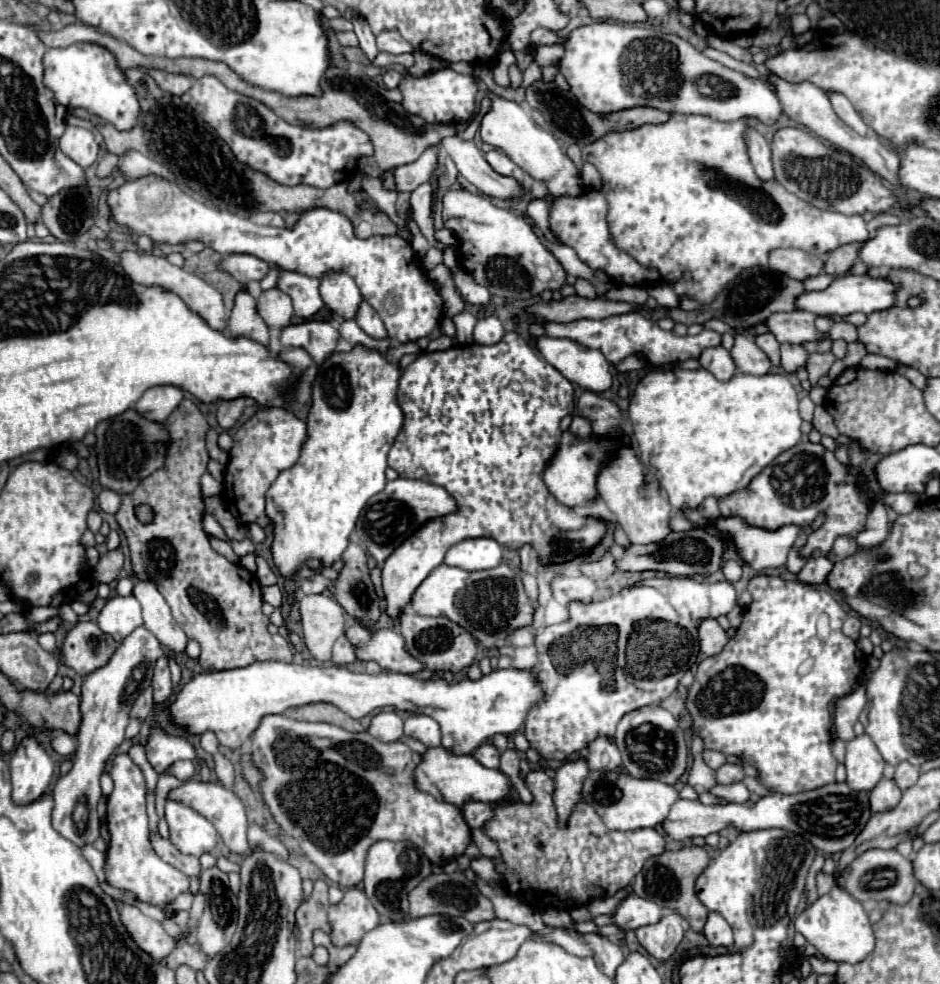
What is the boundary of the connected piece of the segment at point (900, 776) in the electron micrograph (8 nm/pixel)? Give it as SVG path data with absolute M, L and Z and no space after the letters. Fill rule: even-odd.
M899 763L897 767L895 767L895 783L897 783L897 787L901 789L901 791L905 791L905 789L909 789L909 787L913 787L915 783L917 783L917 779L919 779L919 769L917 767L913 767L911 763Z

